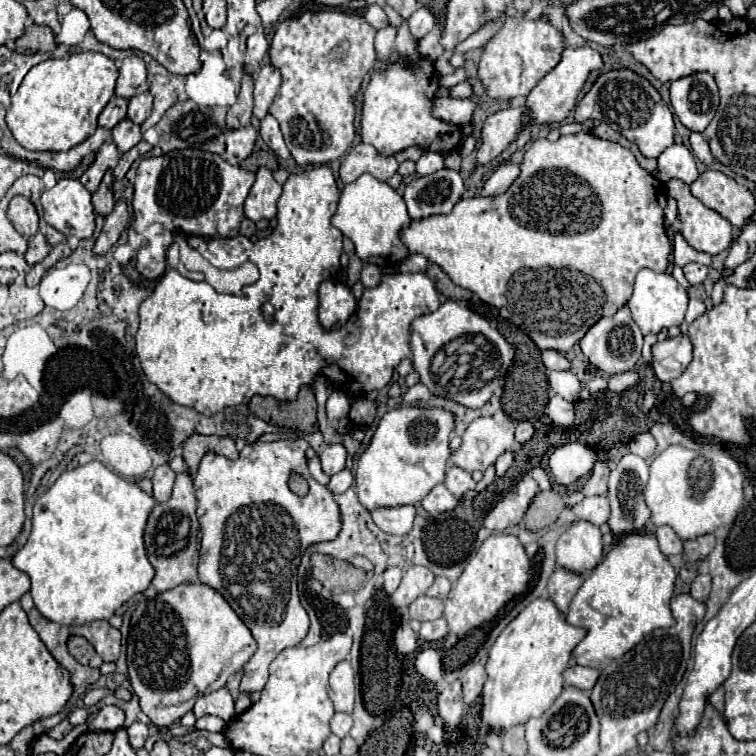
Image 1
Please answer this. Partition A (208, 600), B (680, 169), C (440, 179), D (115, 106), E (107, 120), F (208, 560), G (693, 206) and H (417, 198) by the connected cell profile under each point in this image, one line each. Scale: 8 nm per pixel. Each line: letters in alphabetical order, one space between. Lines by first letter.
A
B
C H
D E
F
G

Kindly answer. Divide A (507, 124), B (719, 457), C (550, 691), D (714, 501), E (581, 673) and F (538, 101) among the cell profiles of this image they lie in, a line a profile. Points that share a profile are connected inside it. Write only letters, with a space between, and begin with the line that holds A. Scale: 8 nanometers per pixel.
A
B D
C
E
F

